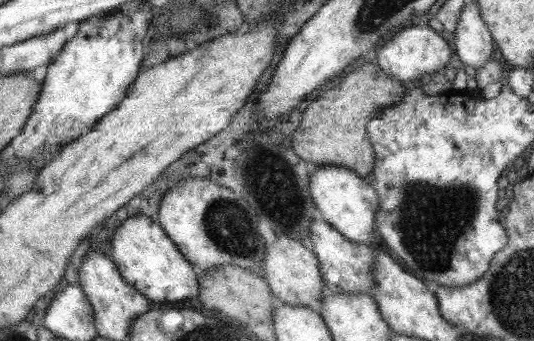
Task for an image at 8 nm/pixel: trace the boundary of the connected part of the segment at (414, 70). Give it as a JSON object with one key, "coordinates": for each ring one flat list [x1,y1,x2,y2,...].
{"coordinates":[[410,26,402,29,394,38,388,41,376,54,378,66,381,70,386,70,389,78,394,78,398,82,416,82,422,74,432,76,434,73,442,72,442,68,450,60,450,48,446,40,442,40,431,28,418,28]]}

